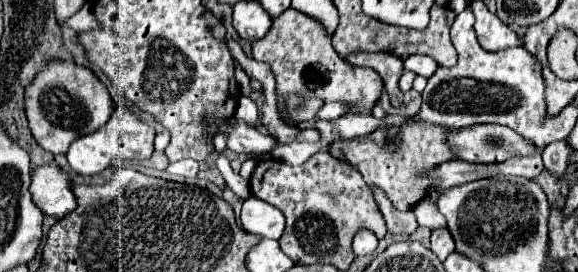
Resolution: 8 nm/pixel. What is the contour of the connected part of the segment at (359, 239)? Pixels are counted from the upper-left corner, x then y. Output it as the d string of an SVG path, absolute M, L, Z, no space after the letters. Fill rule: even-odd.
M359 230L353 238L355 256L371 256L379 246L379 238L371 230Z

